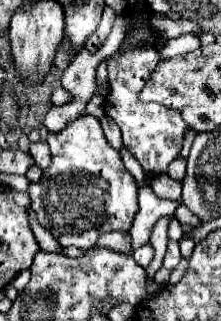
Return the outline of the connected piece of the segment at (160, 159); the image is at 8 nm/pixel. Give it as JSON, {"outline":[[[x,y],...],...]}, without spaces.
{"outline":[[[143,36],[143,40],[137,42],[137,46],[131,52],[115,54],[109,60],[109,66],[107,66],[111,92],[109,92],[109,96],[105,100],[105,114],[111,116],[115,120],[115,124],[121,128],[123,144],[131,150],[131,154],[139,160],[139,164],[145,170],[145,180],[139,182],[137,188],[149,186],[151,184],[151,176],[167,174],[167,166],[181,152],[183,132],[187,130],[187,124],[183,122],[183,118],[181,118],[181,114],[177,110],[159,106],[155,102],[149,102],[149,104],[139,102],[139,94],[141,94],[141,90],[145,86],[145,80],[149,78],[151,70],[161,60],[159,50],[155,48],[155,40],[157,40],[155,36]]]}

